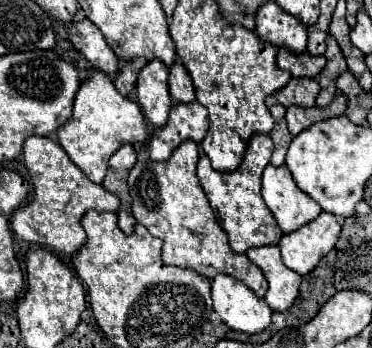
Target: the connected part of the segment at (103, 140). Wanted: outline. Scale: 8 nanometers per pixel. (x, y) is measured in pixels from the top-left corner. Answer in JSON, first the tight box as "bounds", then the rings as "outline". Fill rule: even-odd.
{"bounds":[58,72,150,184],"outline":[[[94,72],[88,80],[82,82],[76,100],[72,118],[58,130],[58,142],[72,158],[72,162],[94,182],[102,184],[110,156],[124,144],[142,146],[150,138],[150,128],[146,126],[146,118],[136,102],[122,96],[112,80],[106,74]]]}

